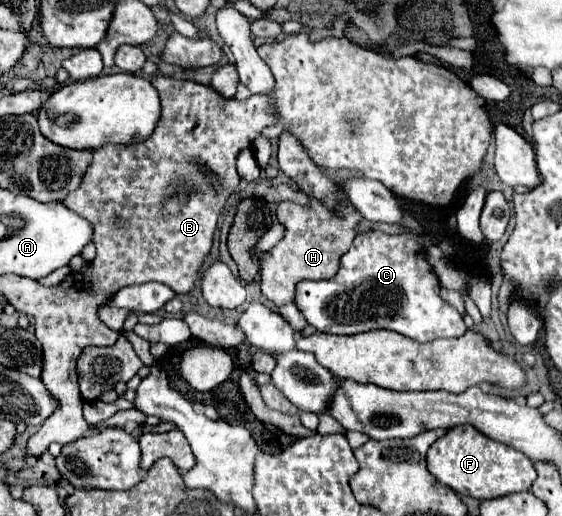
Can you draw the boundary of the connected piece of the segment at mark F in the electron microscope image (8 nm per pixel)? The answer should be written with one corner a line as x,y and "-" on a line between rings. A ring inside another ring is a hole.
456,426
448,430
440,442
428,450
428,472
442,484
462,496
476,500
492,500
514,492
530,490
536,480
534,464
516,448
494,442
470,426

